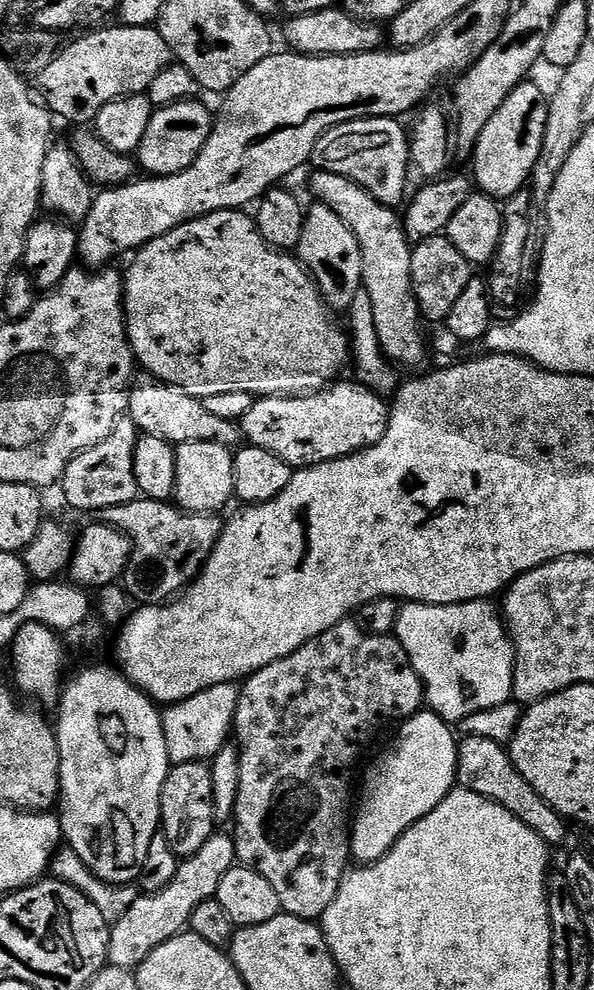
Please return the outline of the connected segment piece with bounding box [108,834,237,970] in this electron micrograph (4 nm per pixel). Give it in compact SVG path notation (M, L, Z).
M214 834L189 860L181 863L174 882L166 890L137 895L136 901L110 928L108 964L114 968L135 970L147 956L170 938L179 936L192 923L194 910L202 902L213 899L226 874L237 863L236 842L231 835Z

